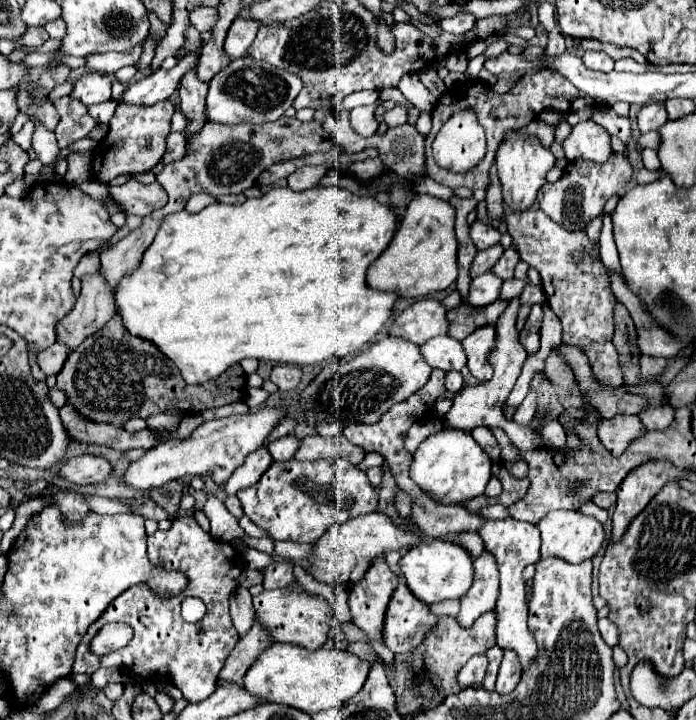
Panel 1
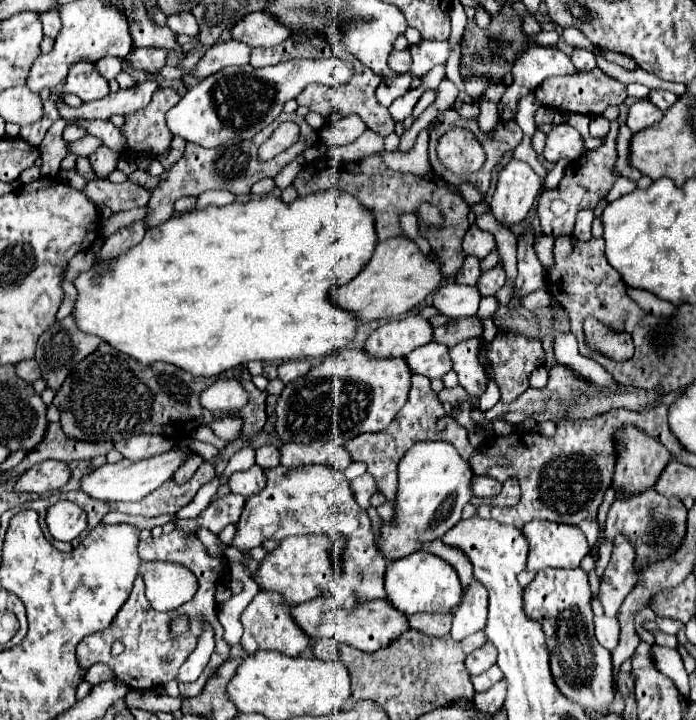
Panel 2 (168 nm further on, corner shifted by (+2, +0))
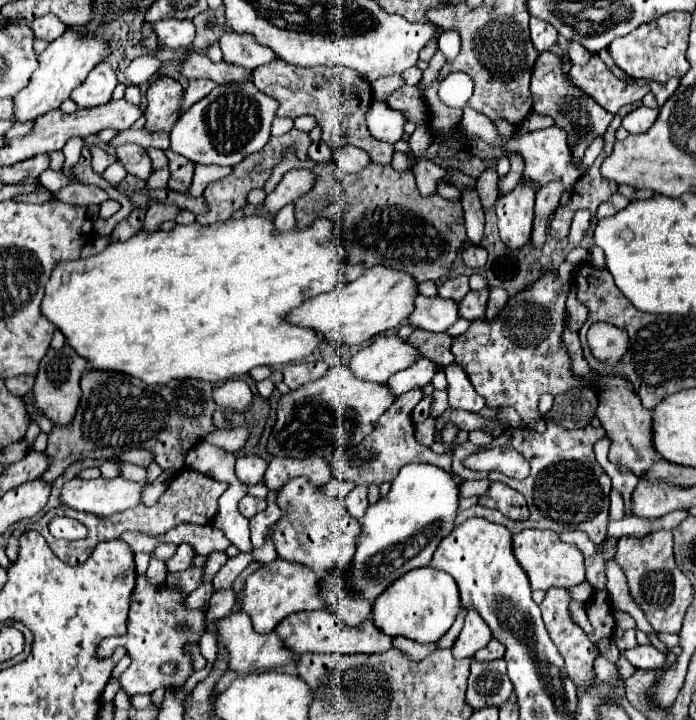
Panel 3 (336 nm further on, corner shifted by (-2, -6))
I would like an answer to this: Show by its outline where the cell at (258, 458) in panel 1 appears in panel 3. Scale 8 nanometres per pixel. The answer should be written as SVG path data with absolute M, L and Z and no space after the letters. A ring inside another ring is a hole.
M247 495L247 497L243 497L243 499L239 501L239 513L241 513L245 519L251 519L253 515L265 511L265 507L267 507L267 503L265 503L263 499L255 499L255 497L251 497L251 495Z

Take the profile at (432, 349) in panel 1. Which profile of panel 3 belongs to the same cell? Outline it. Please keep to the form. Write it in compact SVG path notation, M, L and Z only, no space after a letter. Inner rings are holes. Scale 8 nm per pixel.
M417 359L411 367L399 371L397 375L393 375L387 381L387 385L391 387L389 391L391 391L391 395L399 397L399 395L403 395L403 393L407 393L411 389L421 389L427 383L431 383L435 371L437 371L435 363L431 363L429 359Z

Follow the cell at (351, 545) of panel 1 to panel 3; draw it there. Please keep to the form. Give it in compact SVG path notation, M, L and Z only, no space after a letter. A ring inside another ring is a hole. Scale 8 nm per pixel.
M275 559L263 569L255 571L247 577L243 591L237 595L239 609L251 617L253 629L257 633L267 633L277 627L291 613L325 609L325 603L319 599L319 577L299 563L287 563L285 559Z

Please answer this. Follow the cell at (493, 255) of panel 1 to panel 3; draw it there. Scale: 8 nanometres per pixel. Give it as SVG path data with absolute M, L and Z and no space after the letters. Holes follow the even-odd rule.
M459 275L459 277L449 277L447 281L443 281L437 289L437 295L443 299L453 299L453 301L461 301L467 293L469 293L469 277L467 275Z

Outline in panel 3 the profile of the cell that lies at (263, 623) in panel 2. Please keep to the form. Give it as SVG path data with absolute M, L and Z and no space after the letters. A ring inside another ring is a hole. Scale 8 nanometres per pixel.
M231 613L229 617L217 621L215 627L215 641L217 647L225 647L229 651L229 659L227 659L227 671L239 673L239 675L247 675L247 673L259 673L259 671L269 671L269 669L277 669L281 665L287 665L295 653L289 653L281 639L277 637L275 631L267 633L267 635L259 635L253 631L251 619L245 613Z

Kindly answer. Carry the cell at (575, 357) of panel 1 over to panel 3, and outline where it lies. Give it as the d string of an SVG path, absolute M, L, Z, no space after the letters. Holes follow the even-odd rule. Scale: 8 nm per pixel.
M489 287L489 301L487 301L487 309L485 309L485 317L493 319L497 315L497 311L505 305L507 301L507 291L501 287Z

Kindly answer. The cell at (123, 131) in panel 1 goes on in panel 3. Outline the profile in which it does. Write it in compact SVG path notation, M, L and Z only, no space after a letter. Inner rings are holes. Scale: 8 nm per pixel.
M157 77L147 93L145 107L145 127L149 131L171 131L179 117L179 107L183 103L183 87L173 77Z

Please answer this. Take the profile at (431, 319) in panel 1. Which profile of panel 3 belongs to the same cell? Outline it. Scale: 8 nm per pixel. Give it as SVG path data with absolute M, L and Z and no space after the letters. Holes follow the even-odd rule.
M397 335L377 337L369 347L355 353L349 361L349 369L361 381L387 383L391 375L403 371L417 359L417 349Z

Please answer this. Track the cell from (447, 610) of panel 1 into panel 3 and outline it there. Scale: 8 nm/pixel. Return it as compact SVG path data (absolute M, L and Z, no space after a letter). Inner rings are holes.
M395 637L393 639L393 647L395 649L401 649L407 657L419 661L419 659L425 659L433 651L437 649L437 643L421 644L411 641L411 639L405 639L405 637Z

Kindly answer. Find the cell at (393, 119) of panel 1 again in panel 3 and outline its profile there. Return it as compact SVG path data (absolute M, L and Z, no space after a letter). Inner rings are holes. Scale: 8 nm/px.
M343 145L333 151L333 161L335 165L345 171L345 173L359 173L369 165L369 157L365 151L353 147L353 145Z

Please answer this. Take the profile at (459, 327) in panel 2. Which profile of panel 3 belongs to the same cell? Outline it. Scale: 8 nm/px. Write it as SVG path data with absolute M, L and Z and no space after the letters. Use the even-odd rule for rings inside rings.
M415 329L407 341L419 349L421 357L437 363L437 367L447 367L455 361L453 353L449 351L449 343L453 341L453 337L449 337L447 333L429 333Z

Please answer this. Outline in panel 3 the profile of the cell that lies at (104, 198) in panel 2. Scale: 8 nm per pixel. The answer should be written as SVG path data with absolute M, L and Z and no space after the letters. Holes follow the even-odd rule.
M73 183L73 185L67 185L59 191L53 193L51 199L57 199L57 201L63 201L63 203L69 203L69 205L81 205L81 207L87 207L87 205L93 205L93 203L103 203L107 199L107 193L103 189L99 189L97 185L83 185L83 183Z

